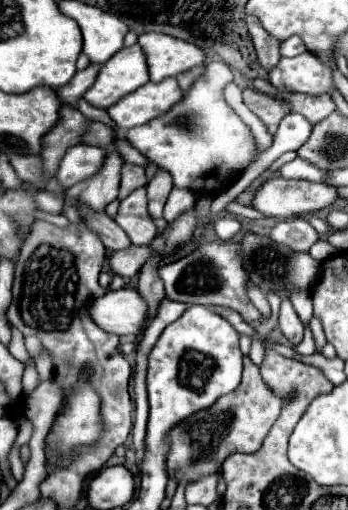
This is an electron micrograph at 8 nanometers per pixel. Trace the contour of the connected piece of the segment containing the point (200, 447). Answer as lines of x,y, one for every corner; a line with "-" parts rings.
244,357
244,375
236,391
222,395
210,409
200,411
178,425
170,439
172,447
166,459
168,475
186,481
196,481
204,475
216,473
222,461
232,453
254,453
262,447
266,433
280,415
282,401
264,385
258,367

